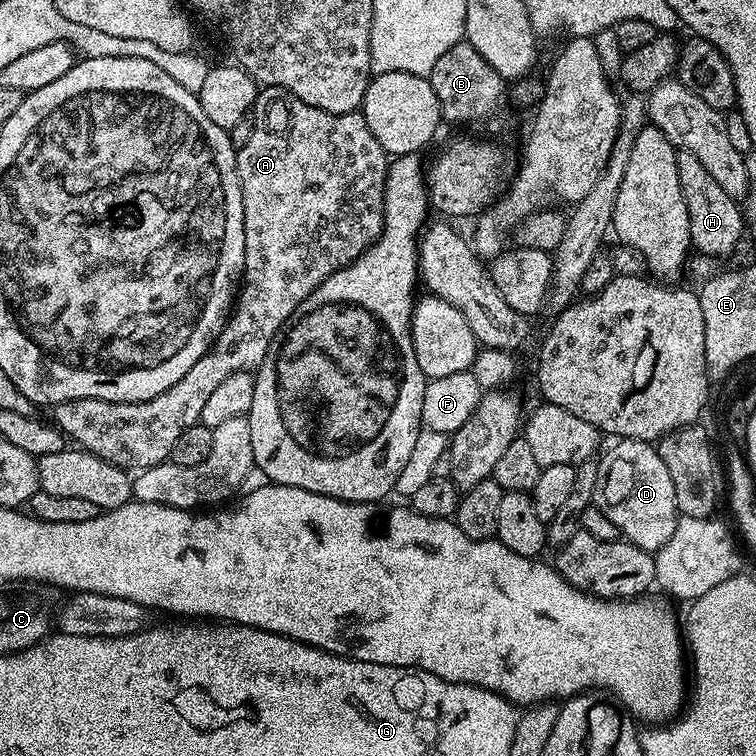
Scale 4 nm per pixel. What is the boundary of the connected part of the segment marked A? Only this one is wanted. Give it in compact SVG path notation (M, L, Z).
M269 84L256 93L250 123L252 129L246 142L236 148L246 238L242 283L224 329L216 335L211 348L178 378L178 382L174 382L174 386L170 386L170 390L154 398L142 402L106 402L102 398L77 396L61 399L64 401L52 412L51 419L56 427L73 445L119 468L143 470L167 461L182 430L200 423L202 406L206 406L215 387L230 378L230 374L259 368L278 333L301 307L305 295L339 268L354 263L356 257L379 237L384 225L384 175L388 173L390 160L378 138L370 134L363 111L330 114L302 102L302 98L290 94L290 90Z

